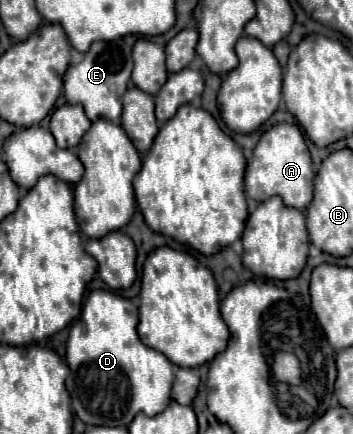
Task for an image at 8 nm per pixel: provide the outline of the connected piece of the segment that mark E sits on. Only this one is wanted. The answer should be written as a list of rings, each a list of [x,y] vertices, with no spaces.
[[[122,38],[110,42],[94,42],[88,52],[81,54],[71,51],[70,68],[64,74],[64,96],[68,104],[82,104],[84,112],[90,120],[94,118],[110,118],[110,122],[118,122],[122,114],[120,96],[126,92],[132,74],[132,54],[130,46]]]

